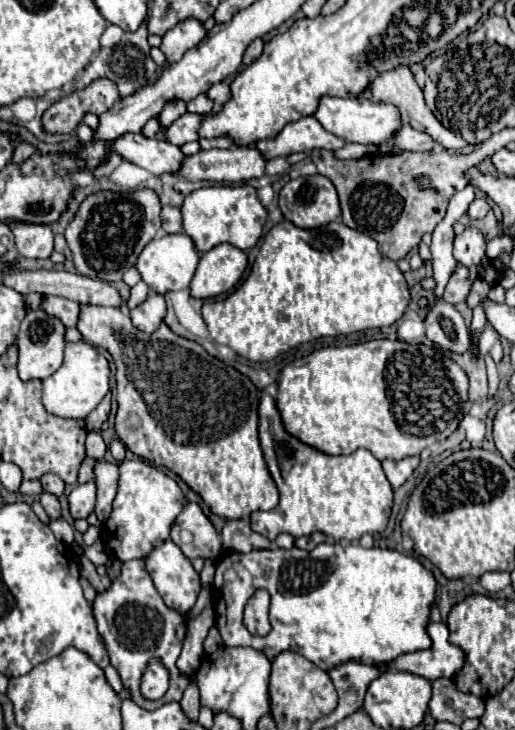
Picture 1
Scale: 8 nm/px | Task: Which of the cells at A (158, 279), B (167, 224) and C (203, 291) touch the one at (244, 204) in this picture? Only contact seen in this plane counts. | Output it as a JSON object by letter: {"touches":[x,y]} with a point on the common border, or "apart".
{"A":{"touches":[192,242]},"B":{"touches":[181,219]},"C":{"touches":[224,243]}}

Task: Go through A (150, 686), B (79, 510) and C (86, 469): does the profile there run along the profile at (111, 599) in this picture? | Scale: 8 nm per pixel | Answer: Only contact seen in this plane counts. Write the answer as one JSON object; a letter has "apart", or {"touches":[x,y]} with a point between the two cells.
{"A":{"touches":[144,672]},"B":"apart","C":"apart"}

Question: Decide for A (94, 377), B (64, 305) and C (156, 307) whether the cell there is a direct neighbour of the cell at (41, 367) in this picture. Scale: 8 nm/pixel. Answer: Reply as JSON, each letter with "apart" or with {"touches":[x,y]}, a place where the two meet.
{"A":{"touches":[60,364]},"B":{"touches":[52,316]},"C":"apart"}

